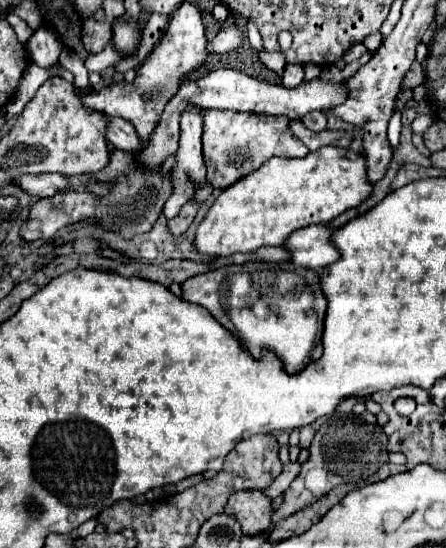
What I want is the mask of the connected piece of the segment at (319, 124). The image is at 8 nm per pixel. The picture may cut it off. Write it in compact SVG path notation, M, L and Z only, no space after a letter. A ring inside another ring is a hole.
M311 111L311 113L307 113L301 121L303 121L303 125L305 125L307 129L311 129L311 131L323 131L325 125L327 125L327 115L325 115L323 111Z

